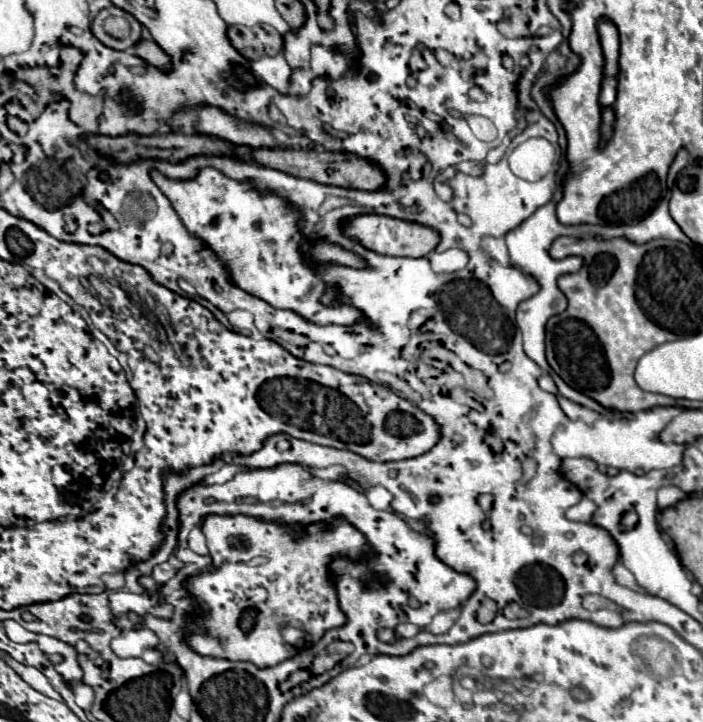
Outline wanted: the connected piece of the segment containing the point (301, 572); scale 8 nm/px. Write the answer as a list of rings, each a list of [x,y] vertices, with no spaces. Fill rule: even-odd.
[[[205,515],[201,521],[201,531],[207,539],[213,571],[201,571],[185,581],[185,589],[189,591],[191,599],[199,603],[203,607],[201,613],[205,613],[205,617],[201,617],[201,613],[191,615],[191,623],[195,623],[197,629],[185,633],[185,643],[191,651],[203,657],[249,661],[265,669],[299,653],[297,647],[283,639],[283,627],[301,629],[305,633],[305,647],[313,647],[319,643],[325,631],[345,625],[347,617],[339,607],[337,587],[329,575],[329,559],[333,559],[333,555],[361,555],[361,551],[365,551],[365,535],[361,535],[361,531],[357,531],[357,527],[351,523],[345,523],[345,519],[337,519],[333,527],[317,527],[317,523],[313,523],[313,527],[301,527],[305,535],[293,535],[293,531],[289,531],[289,527],[281,527],[281,523],[265,523],[265,519],[253,519],[249,515]],[[249,605],[259,611],[259,617],[251,633],[243,633],[239,629],[239,617]]]

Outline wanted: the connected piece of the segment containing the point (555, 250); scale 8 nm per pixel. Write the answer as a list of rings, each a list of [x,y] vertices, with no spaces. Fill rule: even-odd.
[[[557,237],[549,249],[553,259],[581,255],[585,265],[579,273],[561,275],[557,281],[569,299],[569,307],[547,321],[547,361],[567,385],[613,411],[637,413],[657,405],[675,405],[675,399],[667,395],[641,391],[633,379],[635,365],[645,351],[681,337],[651,323],[635,299],[637,269],[647,251],[649,245],[639,245],[625,237],[609,241]]]

